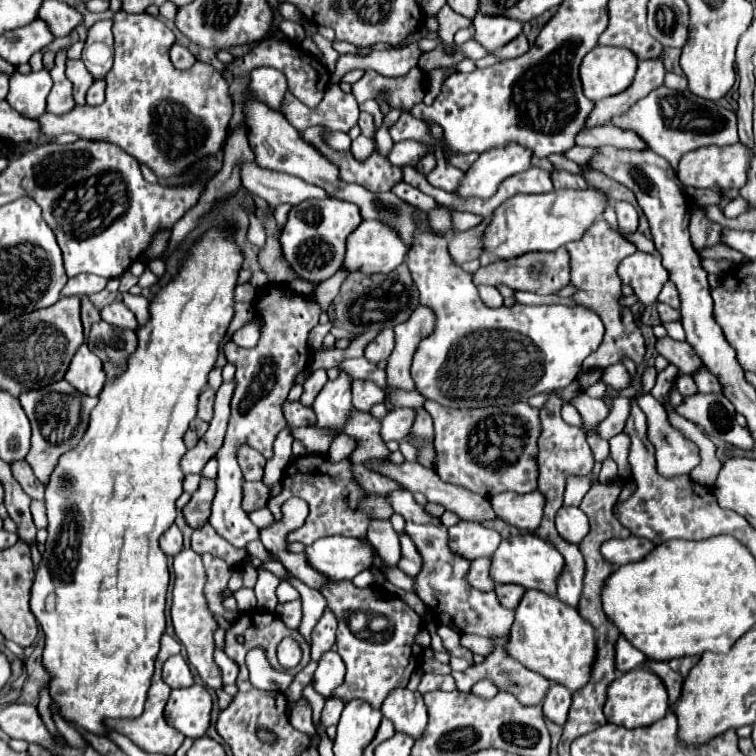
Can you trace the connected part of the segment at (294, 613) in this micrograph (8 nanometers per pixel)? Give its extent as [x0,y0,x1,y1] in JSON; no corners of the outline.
[277,600,301,628]

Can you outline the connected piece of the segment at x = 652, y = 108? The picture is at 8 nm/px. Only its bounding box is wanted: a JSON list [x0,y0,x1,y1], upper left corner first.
[613,86,739,172]

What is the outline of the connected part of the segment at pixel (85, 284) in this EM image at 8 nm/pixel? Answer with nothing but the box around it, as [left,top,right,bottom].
[61,274,107,296]

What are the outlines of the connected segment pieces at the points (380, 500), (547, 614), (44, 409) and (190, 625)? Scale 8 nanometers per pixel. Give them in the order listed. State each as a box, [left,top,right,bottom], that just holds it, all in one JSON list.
[[267,454,393,546],[507,590,597,692],[19,380,97,484],[171,550,223,690]]

